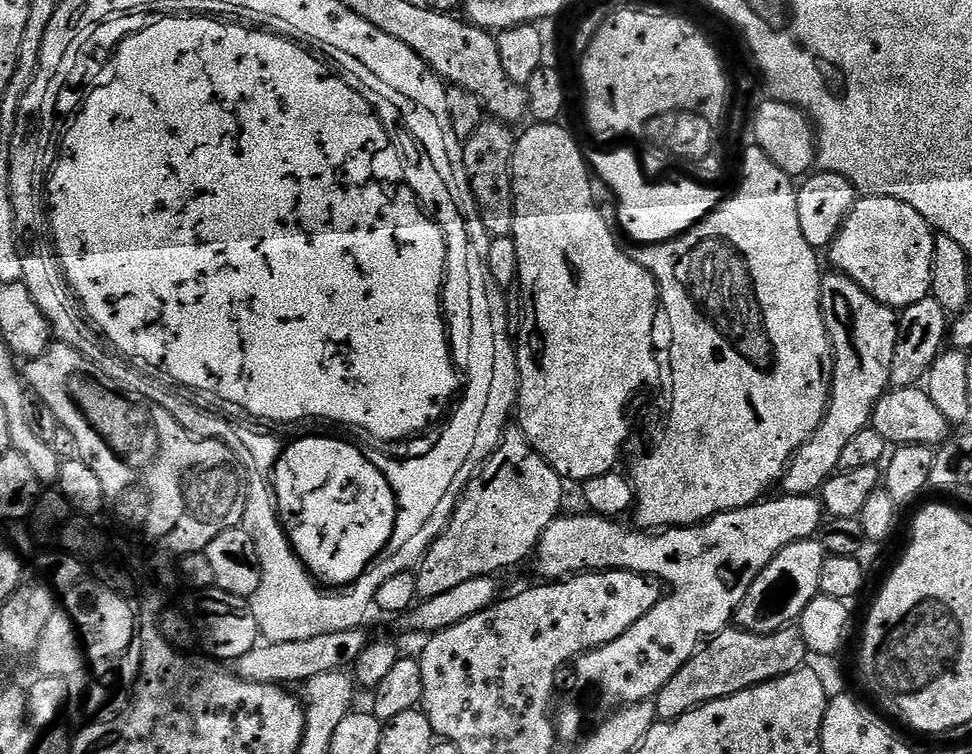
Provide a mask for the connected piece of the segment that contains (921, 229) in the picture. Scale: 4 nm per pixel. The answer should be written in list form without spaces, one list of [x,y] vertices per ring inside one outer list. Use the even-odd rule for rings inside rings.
[[[866,196],[857,199],[850,210],[846,222],[840,227],[840,233],[830,245],[832,264],[837,273],[850,277],[866,294],[870,294],[887,308],[903,310],[914,302],[929,299],[932,291],[932,263],[934,262],[934,246],[936,236],[934,229],[906,202],[898,198],[882,198],[881,196]]]

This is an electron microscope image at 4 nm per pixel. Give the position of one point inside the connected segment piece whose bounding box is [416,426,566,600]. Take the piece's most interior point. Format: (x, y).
(499, 520)

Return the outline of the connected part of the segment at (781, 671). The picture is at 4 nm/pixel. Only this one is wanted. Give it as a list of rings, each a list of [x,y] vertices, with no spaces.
[[[729,626],[717,636],[711,637],[700,651],[690,658],[690,662],[686,662],[686,666],[682,666],[682,670],[678,670],[678,674],[674,674],[674,678],[670,678],[666,686],[662,686],[662,690],[654,697],[656,719],[660,722],[677,720],[682,718],[682,714],[703,704],[733,696],[742,690],[750,690],[754,686],[777,680],[791,672],[799,672],[805,667],[807,660],[804,659],[809,659],[809,656],[808,643],[799,627],[783,628],[774,634],[754,634],[739,626]]]

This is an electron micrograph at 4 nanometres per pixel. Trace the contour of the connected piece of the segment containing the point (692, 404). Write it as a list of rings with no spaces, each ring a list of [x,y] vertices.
[[[749,146],[744,152],[744,181],[740,189],[733,191],[727,200],[718,206],[718,211],[703,228],[692,232],[691,236],[663,242],[645,242],[636,260],[647,272],[651,272],[656,286],[664,288],[664,300],[668,300],[668,312],[672,312],[672,324],[676,324],[676,352],[672,352],[672,364],[676,364],[676,401],[672,403],[670,426],[663,429],[664,437],[660,445],[641,462],[634,475],[636,503],[634,505],[635,523],[644,530],[667,530],[677,526],[703,524],[705,520],[723,512],[733,512],[757,503],[767,497],[772,487],[784,479],[793,456],[807,440],[820,428],[828,412],[832,398],[832,340],[828,337],[826,322],[820,305],[820,260],[817,249],[806,242],[802,226],[798,223],[798,188],[793,177],[786,175],[761,148]]]

